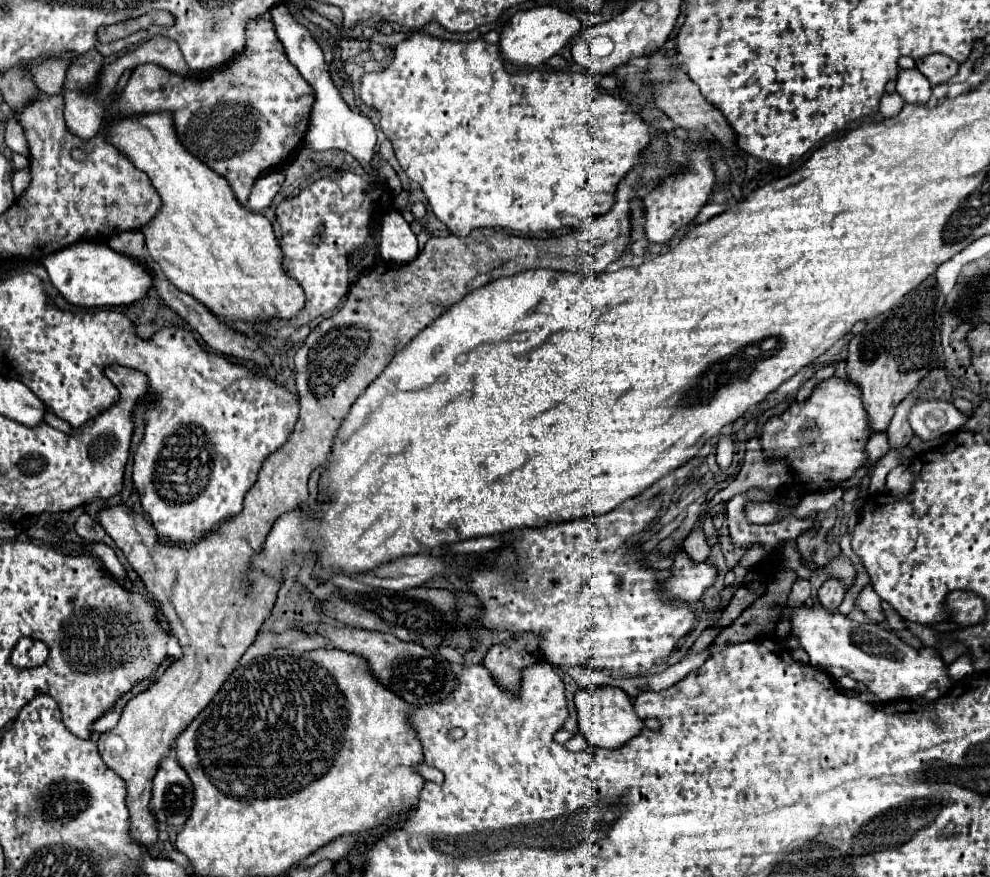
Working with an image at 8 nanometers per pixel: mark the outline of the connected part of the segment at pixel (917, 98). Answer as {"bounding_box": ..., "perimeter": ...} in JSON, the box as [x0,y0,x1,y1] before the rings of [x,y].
{"bounding_box":[896,69,932,105],"perimeter":[[[918,69],[900,71],[896,81],[896,91],[902,95],[906,103],[918,103],[918,105],[926,105],[932,95],[928,79]]]}

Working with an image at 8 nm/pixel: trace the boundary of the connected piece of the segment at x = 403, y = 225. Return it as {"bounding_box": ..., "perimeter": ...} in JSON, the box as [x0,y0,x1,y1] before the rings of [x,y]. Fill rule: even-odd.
{"bounding_box":[380,211,418,263],"perimeter":[[[392,211],[382,219],[380,255],[382,259],[396,263],[410,263],[418,255],[416,235],[398,211]]]}

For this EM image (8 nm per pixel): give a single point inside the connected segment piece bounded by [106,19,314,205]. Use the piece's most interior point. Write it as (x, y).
(249, 116)

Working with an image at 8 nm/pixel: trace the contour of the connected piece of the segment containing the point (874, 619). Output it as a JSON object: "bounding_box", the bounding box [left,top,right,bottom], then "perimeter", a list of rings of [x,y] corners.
{"bounding_box":[854,583,886,623],"perimeter":[[[868,583],[868,585],[864,585],[864,589],[856,595],[856,603],[854,603],[854,607],[858,609],[858,611],[862,611],[868,619],[870,619],[870,623],[882,623],[884,619],[886,619],[886,615],[884,615],[884,611],[882,611],[882,599],[876,595],[876,591],[872,589],[872,585]]]}

